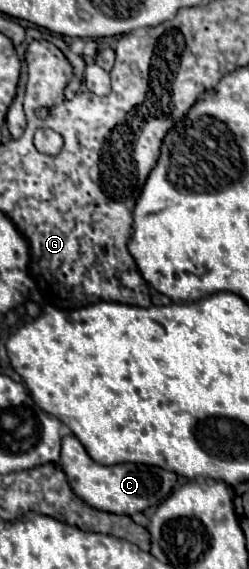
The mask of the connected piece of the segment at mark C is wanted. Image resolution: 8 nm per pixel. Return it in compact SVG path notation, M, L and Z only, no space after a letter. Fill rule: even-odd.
M73 435L65 437L61 443L59 465L63 467L69 479L69 485L79 499L83 499L87 505L99 511L117 513L117 515L133 515L163 503L177 483L177 475L161 467L149 467L149 465L137 465L137 463L119 463L111 467L99 465L87 455L81 441Z

